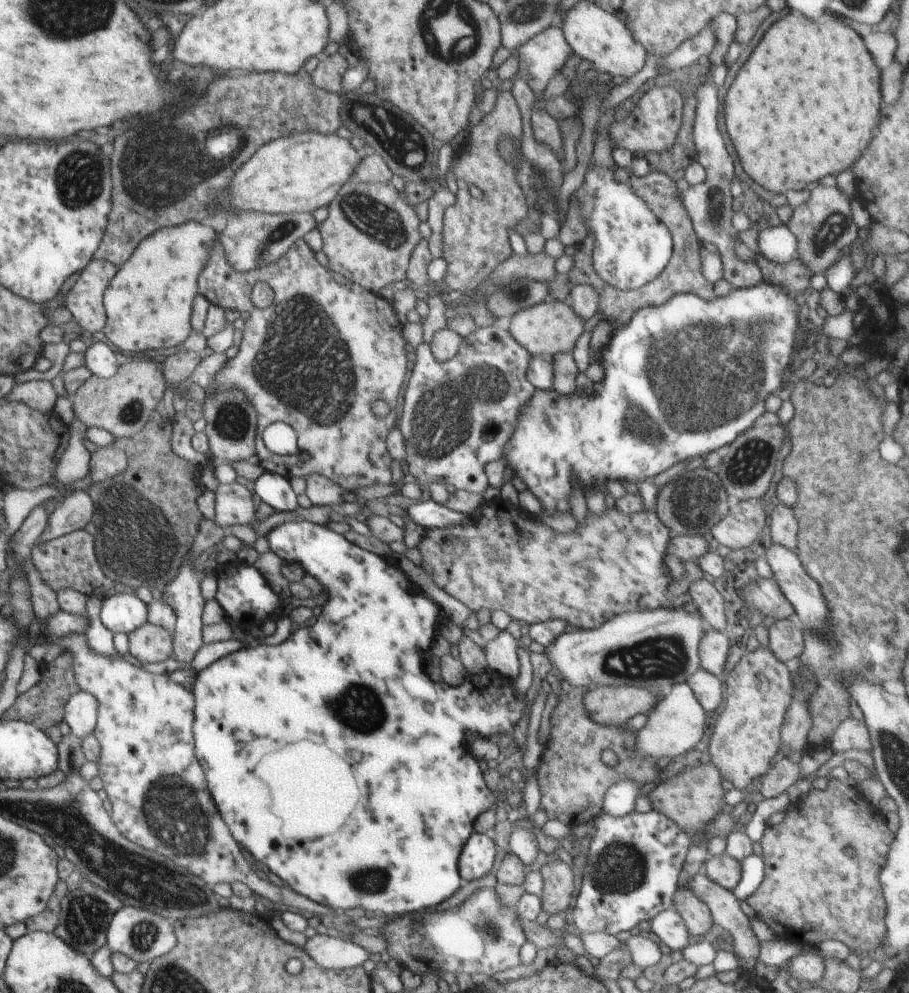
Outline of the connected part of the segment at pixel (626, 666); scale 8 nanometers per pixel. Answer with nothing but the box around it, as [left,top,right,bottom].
[545,606,708,696]

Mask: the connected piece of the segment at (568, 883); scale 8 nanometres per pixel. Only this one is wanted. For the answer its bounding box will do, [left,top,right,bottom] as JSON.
[538,860,574,915]

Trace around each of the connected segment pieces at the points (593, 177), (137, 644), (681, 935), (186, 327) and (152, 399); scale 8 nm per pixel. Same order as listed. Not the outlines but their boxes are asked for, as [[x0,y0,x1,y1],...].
[[575,160,673,290],[127,623,173,665],[646,907,692,952],[103,219,216,352],[71,359,166,438]]

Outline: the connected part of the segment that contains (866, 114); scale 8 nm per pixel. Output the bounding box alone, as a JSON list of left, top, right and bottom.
[724,14,883,194]

